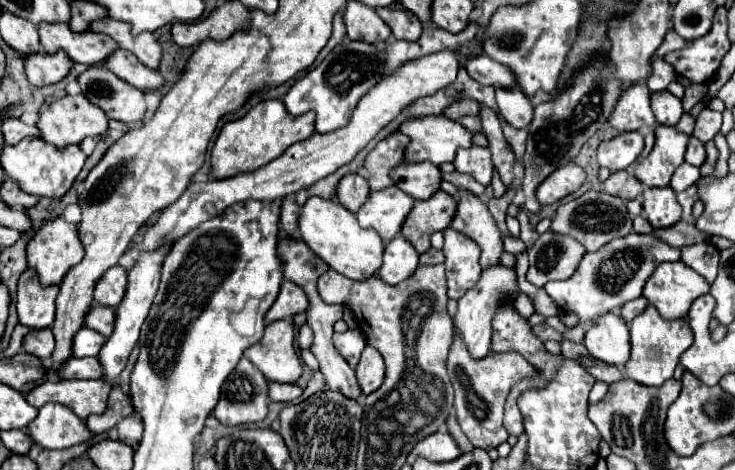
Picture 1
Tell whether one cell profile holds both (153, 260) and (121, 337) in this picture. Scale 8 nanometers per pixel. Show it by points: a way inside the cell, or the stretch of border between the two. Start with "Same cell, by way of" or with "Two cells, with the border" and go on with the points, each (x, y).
Same cell, by way of (133, 296)

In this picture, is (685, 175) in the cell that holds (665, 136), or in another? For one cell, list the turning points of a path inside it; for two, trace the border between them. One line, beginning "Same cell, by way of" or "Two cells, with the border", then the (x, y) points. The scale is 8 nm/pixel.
Two cells, with the border (670, 185), (670, 180), (672, 179), (672, 176), (674, 175), (676, 168), (678, 168), (678, 166), (681, 166), (685, 161)

